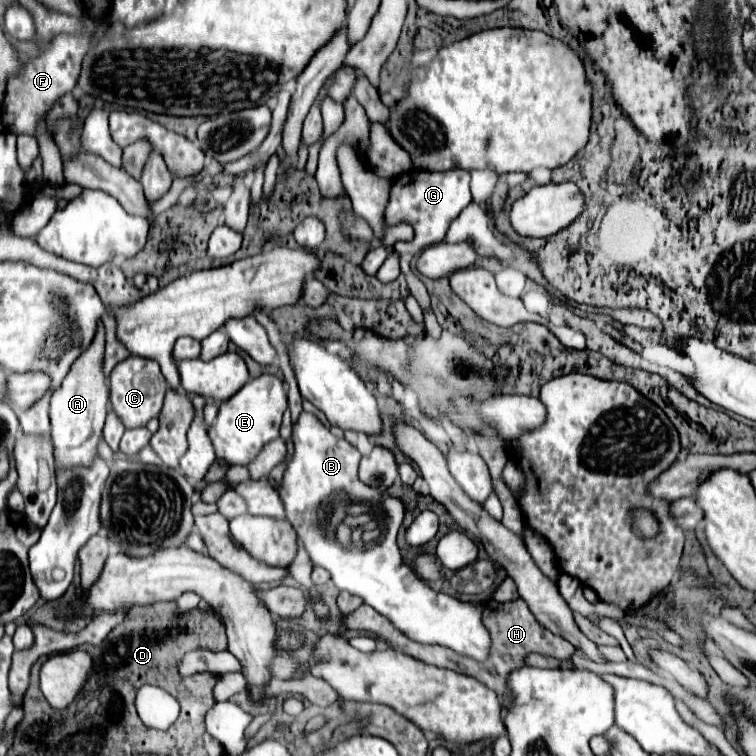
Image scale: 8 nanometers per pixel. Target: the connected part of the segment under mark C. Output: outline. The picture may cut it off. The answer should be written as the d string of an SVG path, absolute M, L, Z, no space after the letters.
M128 356L124 362L116 364L116 368L112 370L110 380L112 380L112 388L110 388L112 410L118 412L118 416L122 418L122 422L128 430L142 428L152 418L160 416L162 398L164 398L164 392L166 392L168 384L166 384L166 380L160 372L160 366L156 366L156 362L146 360L146 358Z

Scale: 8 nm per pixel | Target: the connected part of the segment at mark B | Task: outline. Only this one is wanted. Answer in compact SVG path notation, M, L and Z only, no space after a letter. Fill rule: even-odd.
M302 412L298 422L294 424L292 440L294 440L294 456L286 466L284 482L278 492L284 502L288 522L296 530L312 562L330 572L332 582L338 590L346 590L354 596L360 596L364 604L370 604L374 610L386 616L402 634L406 634L414 642L446 646L460 656L472 658L476 662L486 662L492 654L492 638L488 628L482 622L480 604L460 602L448 594L434 592L432 588L426 586L424 580L418 578L418 574L410 566L402 562L402 554L396 546L396 534L404 520L404 506L398 498L384 498L380 490L372 490L358 480L356 470L360 462L360 452L356 450L356 446L352 446L346 438L334 436L314 414L308 414L308 412ZM332 492L352 492L354 502L346 502L342 510L338 510L338 506L332 510Z

